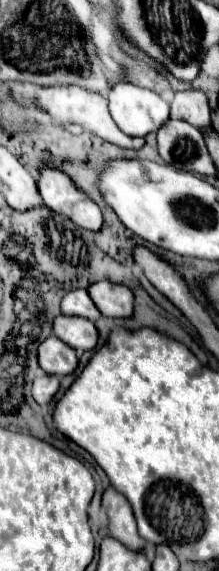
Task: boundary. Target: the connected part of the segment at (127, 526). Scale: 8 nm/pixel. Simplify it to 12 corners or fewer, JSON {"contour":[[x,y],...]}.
{"contour":[[108,487],[102,507],[110,535],[132,551],[144,551],[130,503]]}

